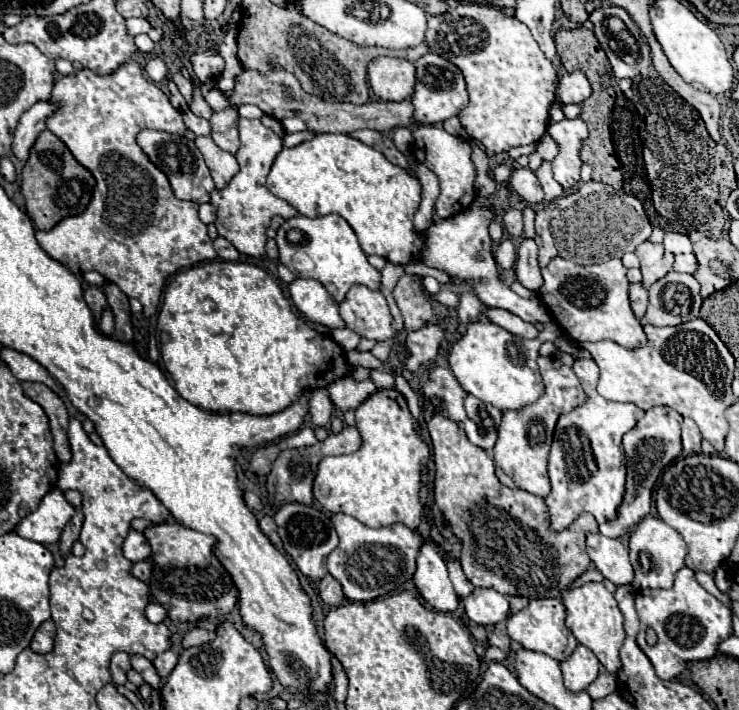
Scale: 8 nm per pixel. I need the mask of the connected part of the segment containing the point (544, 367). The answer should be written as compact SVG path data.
M538 356L538 366L540 366L542 380L544 380L544 394L534 404L528 404L520 410L504 412L492 456L494 456L494 464L502 468L516 482L520 490L526 490L536 496L548 496L550 480L546 472L546 458L548 458L548 450L552 444L554 426L562 412L570 412L576 406L586 402L586 392L582 390L582 384L578 376L574 374L574 370L562 364L560 358Z

